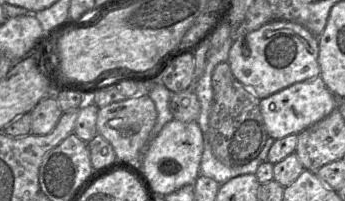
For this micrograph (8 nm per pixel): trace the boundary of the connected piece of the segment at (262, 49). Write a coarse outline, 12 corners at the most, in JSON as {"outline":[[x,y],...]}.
{"outline":[[272,21],[234,41],[235,79],[262,100],[320,76],[318,37]]}

